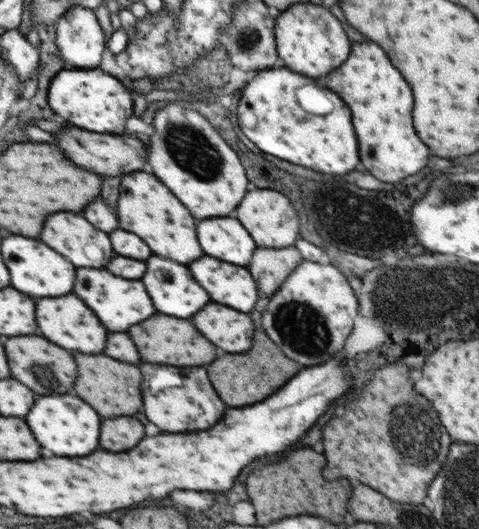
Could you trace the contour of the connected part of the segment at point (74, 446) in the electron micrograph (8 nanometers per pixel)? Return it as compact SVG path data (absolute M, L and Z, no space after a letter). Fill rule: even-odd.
M74 395L38 397L38 403L34 403L34 411L26 415L26 423L30 423L30 431L34 431L34 439L42 443L42 449L48 449L52 455L82 457L92 453L98 447L100 417L80 397Z

